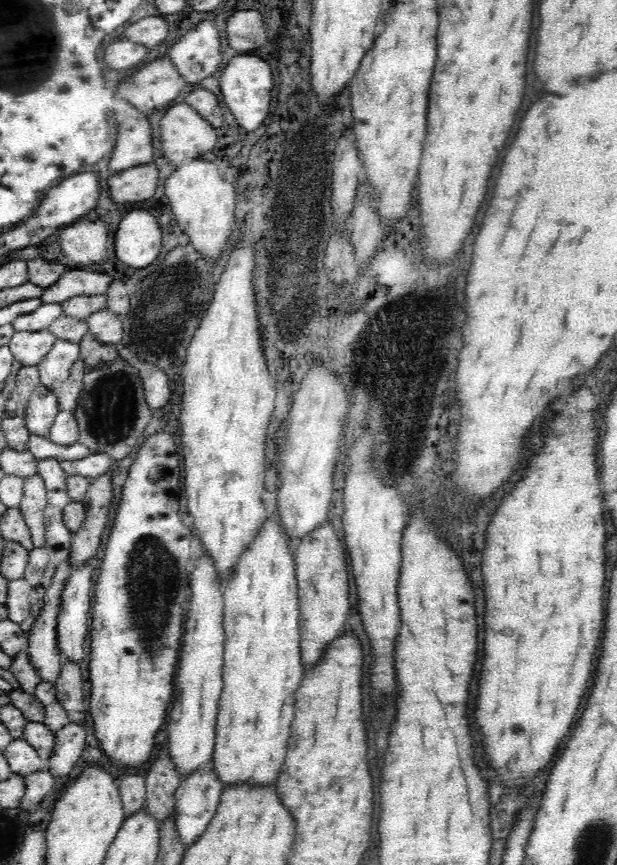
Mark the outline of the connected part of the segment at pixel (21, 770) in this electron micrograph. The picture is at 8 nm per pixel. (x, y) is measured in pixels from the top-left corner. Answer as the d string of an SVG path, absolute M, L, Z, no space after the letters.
M12 739L2 752L12 772L20 776L44 768L44 761L37 750L24 739Z

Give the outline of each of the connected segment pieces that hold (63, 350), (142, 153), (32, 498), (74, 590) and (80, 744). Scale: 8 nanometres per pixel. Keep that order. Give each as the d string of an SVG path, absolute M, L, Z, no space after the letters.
M56 340L52 350L37 365L40 384L50 390L60 386L70 376L70 368L79 356L79 343Z
M118 99L113 109L118 130L116 146L108 163L110 174L153 162L152 126L146 113L124 99Z
M36 473L24 480L23 489L22 500L18 507L30 529L35 548L42 548L45 546L46 485L43 478Z
M90 560L72 571L65 589L63 590L60 601L60 612L58 614L57 639L59 642L59 651L61 652L62 662L70 660L80 664L84 658L84 644L86 644L86 635L90 628L90 608L92 608L92 589L94 587L94 566Z
M70 723L55 732L56 742L52 757L48 760L50 773L57 776L66 776L80 760L86 748L86 730L84 725Z

